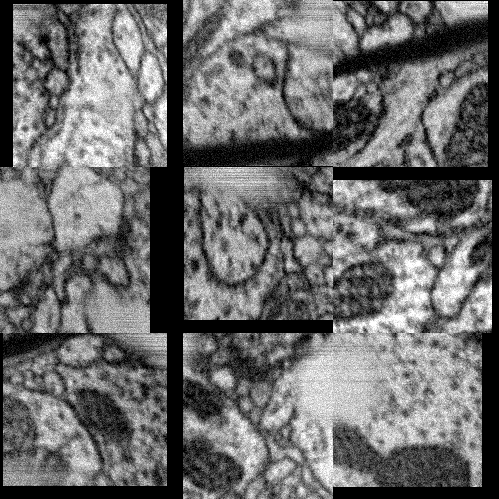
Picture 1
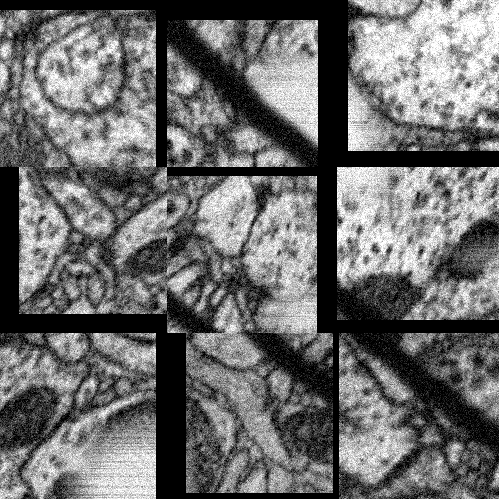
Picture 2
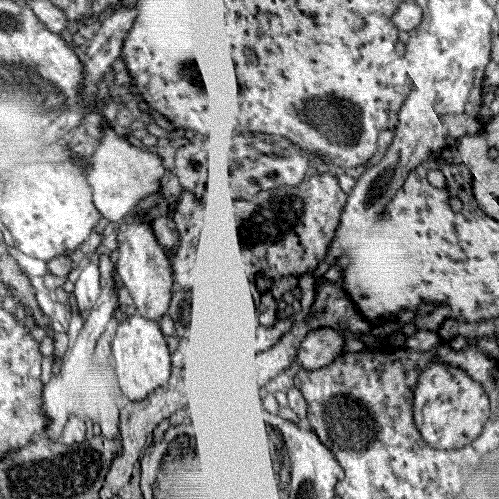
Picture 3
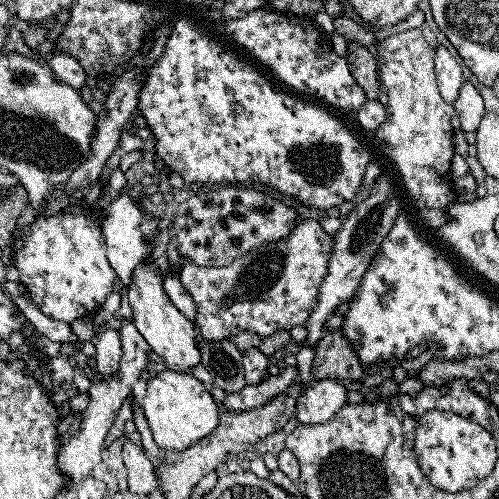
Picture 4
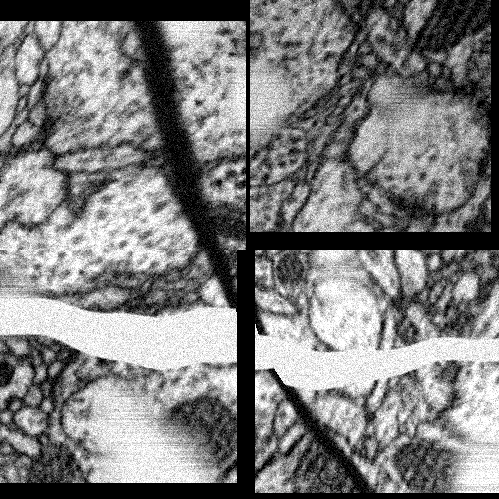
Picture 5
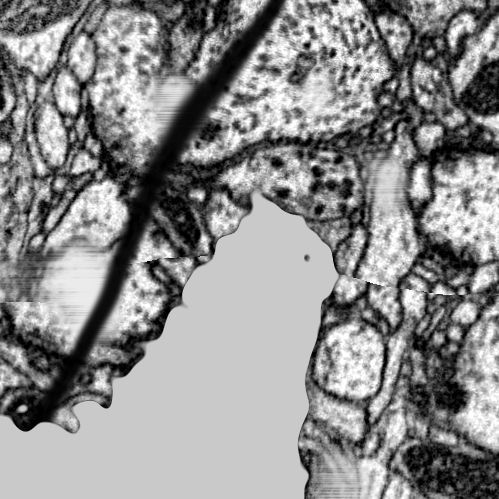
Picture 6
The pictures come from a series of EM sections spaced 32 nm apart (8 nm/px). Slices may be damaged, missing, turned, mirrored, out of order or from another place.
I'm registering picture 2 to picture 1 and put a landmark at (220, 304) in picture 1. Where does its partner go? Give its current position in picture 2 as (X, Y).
(109, 128)

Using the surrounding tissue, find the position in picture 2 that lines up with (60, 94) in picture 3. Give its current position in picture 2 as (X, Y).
(139, 255)

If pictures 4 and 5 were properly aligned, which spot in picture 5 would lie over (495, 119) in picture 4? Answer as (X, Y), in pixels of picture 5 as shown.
(3, 73)

